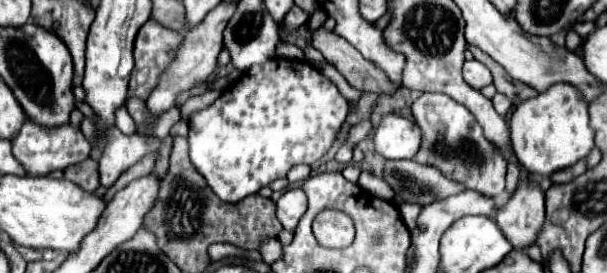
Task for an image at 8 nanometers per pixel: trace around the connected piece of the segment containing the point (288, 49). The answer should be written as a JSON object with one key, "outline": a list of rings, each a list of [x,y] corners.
{"outline":[[[282,43],[282,45],[278,45],[278,47],[276,47],[276,55],[278,55],[278,57],[286,57],[286,59],[300,59],[300,61],[306,61],[302,49],[296,47],[294,43]]]}

